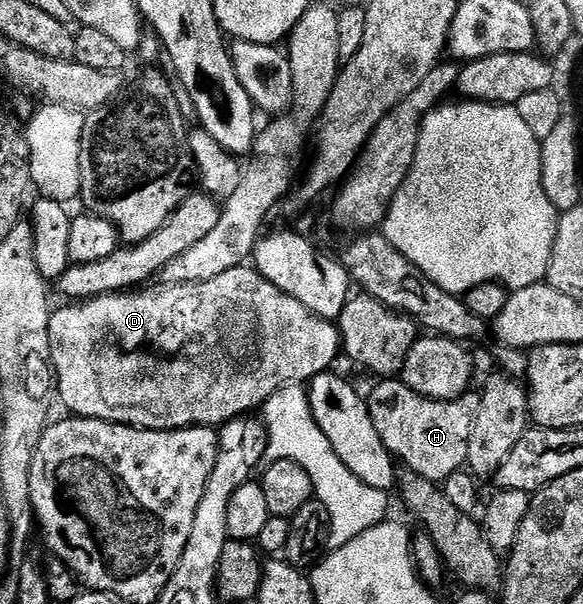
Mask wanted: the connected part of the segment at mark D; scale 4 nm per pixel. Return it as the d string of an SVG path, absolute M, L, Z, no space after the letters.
M240 264L229 268L229 272L221 272L221 276L213 276L213 280L205 280L204 282L180 282L178 284L158 284L152 290L147 288L139 288L134 292L120 292L118 294L103 294L99 298L88 298L86 300L76 301L74 304L63 304L63 306L54 311L49 320L49 344L51 345L51 368L55 371L55 381L57 383L57 398L60 403L64 402L68 406L72 415L81 418L100 418L106 422L120 422L126 426L140 426L142 430L180 430L186 426L209 426L212 428L222 427L224 422L231 422L234 418L250 415L252 412L258 411L263 404L270 400L271 397L279 390L287 385L295 383L307 384L311 379L317 377L318 374L328 373L332 369L331 366L335 362L335 357L340 357L341 343L339 341L339 328L334 321L326 318L319 318L313 312L309 312L309 308L305 308L305 304L301 304L297 300L293 300L293 296L289 296L285 292L281 292L281 288L277 288L273 284L269 284L269 280L265 280L259 275L258 270L247 264Z

